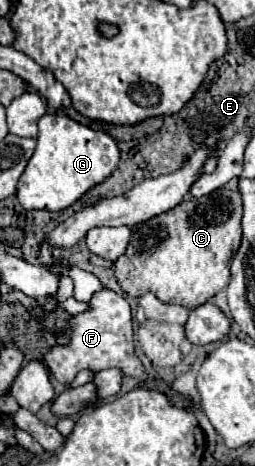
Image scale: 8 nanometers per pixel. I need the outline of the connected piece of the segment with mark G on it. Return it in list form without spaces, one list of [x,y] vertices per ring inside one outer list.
[[[46,113],[38,123],[38,145],[28,161],[16,197],[24,209],[62,211],[78,201],[88,189],[108,179],[118,167],[120,151],[104,131],[94,131],[64,113]]]

